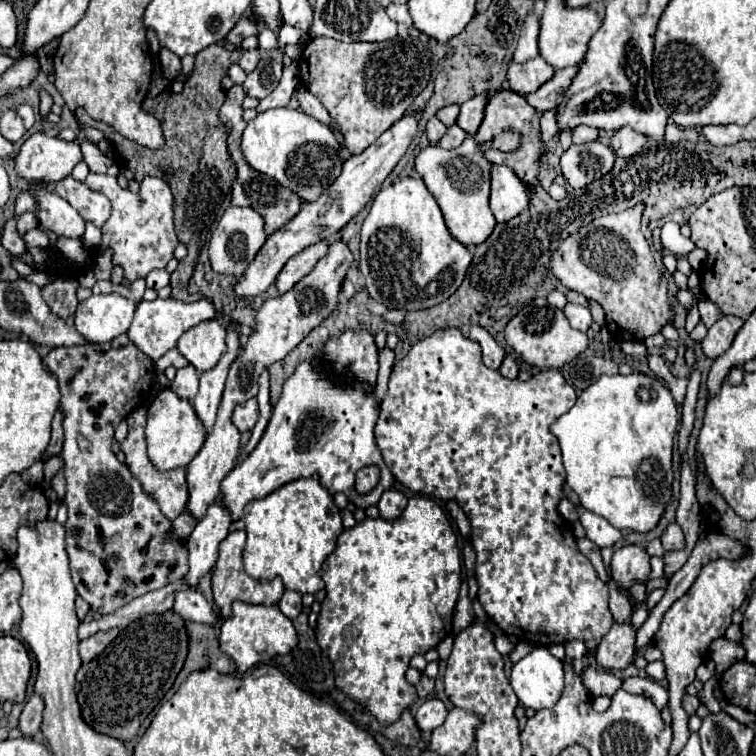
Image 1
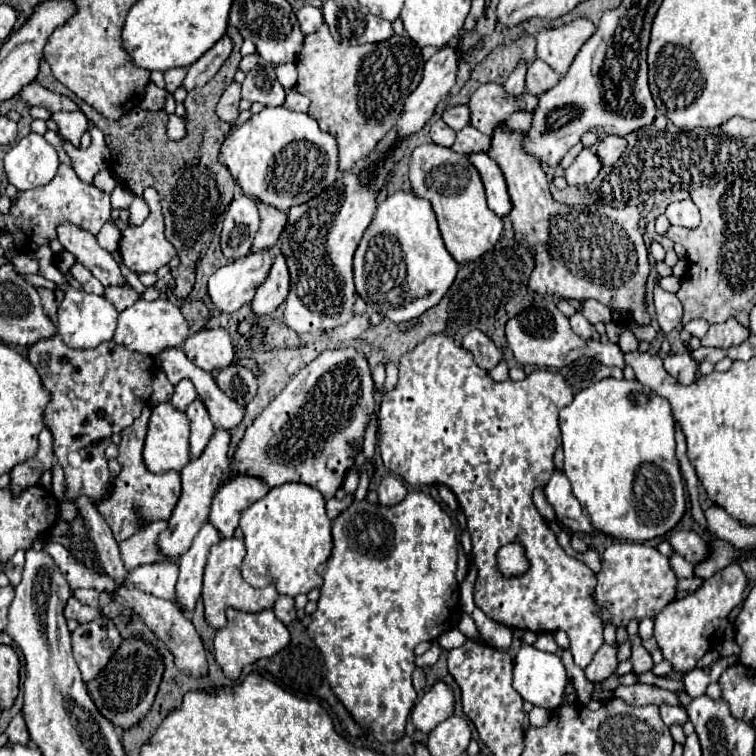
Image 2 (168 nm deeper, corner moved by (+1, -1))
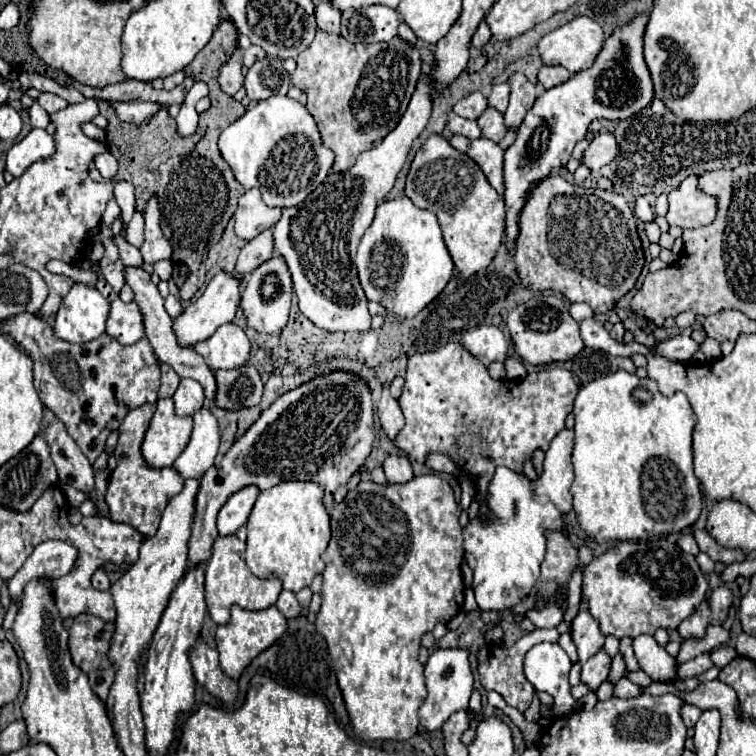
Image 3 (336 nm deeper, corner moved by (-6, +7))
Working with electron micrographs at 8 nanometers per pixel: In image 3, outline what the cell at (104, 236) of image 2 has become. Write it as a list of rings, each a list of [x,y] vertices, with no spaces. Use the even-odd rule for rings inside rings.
[[[115,199],[107,205],[107,209],[105,209],[105,213],[103,213],[103,225],[111,225],[115,219],[119,219],[121,217],[121,209],[119,209],[119,205],[115,203]]]

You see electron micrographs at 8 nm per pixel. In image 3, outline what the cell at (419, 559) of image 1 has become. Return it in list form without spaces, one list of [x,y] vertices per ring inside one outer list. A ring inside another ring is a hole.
[[[439,475],[413,477],[405,485],[361,481],[331,511],[333,535],[323,553],[323,603],[315,627],[327,641],[357,739],[405,741],[417,733],[417,711],[427,697],[423,665],[419,661],[421,637],[433,631],[437,623],[449,623],[463,607],[465,585],[461,561],[465,551],[459,513],[461,507],[455,501],[451,485]]]

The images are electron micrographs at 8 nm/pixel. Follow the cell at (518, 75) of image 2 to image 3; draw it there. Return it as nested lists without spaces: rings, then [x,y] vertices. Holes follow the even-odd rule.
[[[513,73],[507,83],[511,87],[511,99],[505,113],[505,125],[517,129],[537,99],[537,85],[533,85],[523,73]]]

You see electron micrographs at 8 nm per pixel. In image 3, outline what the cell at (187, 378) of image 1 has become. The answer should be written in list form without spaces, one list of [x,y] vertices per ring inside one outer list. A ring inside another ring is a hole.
[[[181,379],[173,395],[173,401],[177,415],[193,415],[205,403],[203,387],[195,379]]]

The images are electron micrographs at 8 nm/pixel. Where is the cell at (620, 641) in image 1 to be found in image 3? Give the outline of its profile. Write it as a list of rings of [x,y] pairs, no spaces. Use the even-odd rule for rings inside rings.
[[[605,649],[597,651],[591,659],[587,659],[581,667],[581,681],[587,683],[593,691],[607,679],[611,671],[611,657],[607,655]]]

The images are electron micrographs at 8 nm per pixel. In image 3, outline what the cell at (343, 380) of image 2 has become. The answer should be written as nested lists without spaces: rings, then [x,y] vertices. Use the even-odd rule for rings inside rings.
[[[337,369],[319,373],[299,387],[283,393],[261,413],[261,417],[239,437],[233,447],[213,463],[203,475],[195,521],[189,539],[189,567],[205,563],[211,557],[211,547],[217,539],[215,519],[219,507],[231,493],[247,485],[257,485],[261,491],[281,481],[315,481],[325,487],[325,507],[331,509],[333,493],[339,485],[347,485],[353,473],[361,469],[375,441],[375,405],[371,389],[359,375]]]

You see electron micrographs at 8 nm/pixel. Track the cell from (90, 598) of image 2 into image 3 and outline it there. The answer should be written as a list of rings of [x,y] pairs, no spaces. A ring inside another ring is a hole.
[[[97,569],[97,571],[93,573],[91,583],[93,583],[93,587],[95,587],[95,589],[99,589],[99,591],[109,591],[109,587],[111,587],[109,577],[107,577],[107,573],[105,573],[103,569]]]

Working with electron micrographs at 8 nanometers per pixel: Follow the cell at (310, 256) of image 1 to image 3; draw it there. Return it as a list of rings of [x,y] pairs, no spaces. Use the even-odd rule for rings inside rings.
[[[273,255],[269,261],[261,263],[251,275],[249,281],[245,283],[243,289],[243,299],[241,299],[241,309],[247,317],[249,327],[265,333],[279,333],[289,317],[289,307],[291,307],[291,297],[293,297],[293,281],[289,267],[281,255]]]

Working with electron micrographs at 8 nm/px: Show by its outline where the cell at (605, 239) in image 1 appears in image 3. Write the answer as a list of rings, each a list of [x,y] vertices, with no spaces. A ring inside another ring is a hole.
[[[549,175],[537,181],[529,191],[529,197],[519,213],[519,235],[515,239],[513,257],[517,263],[519,277],[527,289],[561,291],[571,303],[589,303],[597,315],[607,313],[627,291],[635,287],[645,265],[643,245],[637,233],[637,219],[627,199],[623,195],[603,189],[585,189],[581,185],[569,185],[559,175]]]

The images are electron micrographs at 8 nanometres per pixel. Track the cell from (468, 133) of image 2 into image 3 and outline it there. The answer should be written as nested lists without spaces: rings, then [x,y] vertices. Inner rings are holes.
[[[487,107],[485,113],[477,119],[479,129],[483,133],[483,137],[499,143],[505,137],[505,123],[503,123],[503,115],[499,115],[499,111],[495,111],[493,107]]]

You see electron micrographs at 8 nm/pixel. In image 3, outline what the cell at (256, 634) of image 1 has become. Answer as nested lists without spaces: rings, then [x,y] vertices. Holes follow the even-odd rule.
[[[239,605],[231,607],[231,621],[227,625],[217,627],[217,651],[219,651],[219,661],[221,661],[221,669],[231,677],[231,679],[239,679],[243,669],[267,647],[271,647],[277,639],[281,639],[287,631],[287,619],[285,615],[275,607],[267,607],[263,611],[247,611],[241,609]]]

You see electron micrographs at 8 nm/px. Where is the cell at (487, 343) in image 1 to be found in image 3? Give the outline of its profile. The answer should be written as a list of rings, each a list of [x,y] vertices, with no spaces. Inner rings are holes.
[[[481,325],[473,331],[467,331],[467,335],[461,339],[461,345],[483,365],[507,359],[505,335],[493,325]]]

